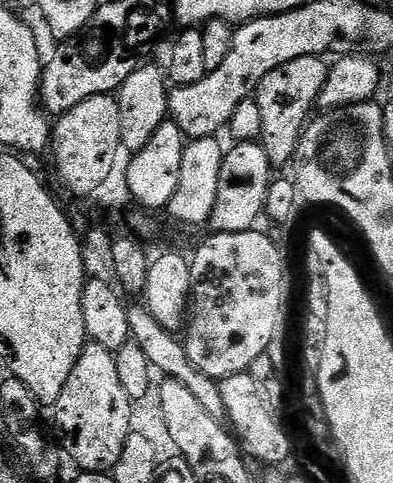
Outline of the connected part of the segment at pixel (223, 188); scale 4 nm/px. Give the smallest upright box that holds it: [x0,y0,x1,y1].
[208,141,274,233]

